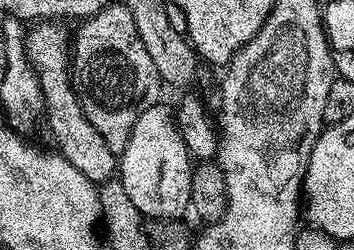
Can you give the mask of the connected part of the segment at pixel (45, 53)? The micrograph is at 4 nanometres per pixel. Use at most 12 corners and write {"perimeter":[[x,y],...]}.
{"perimeter":[[42,20],[26,54],[57,153],[90,182],[119,159],[92,128],[70,84],[71,35]]}

